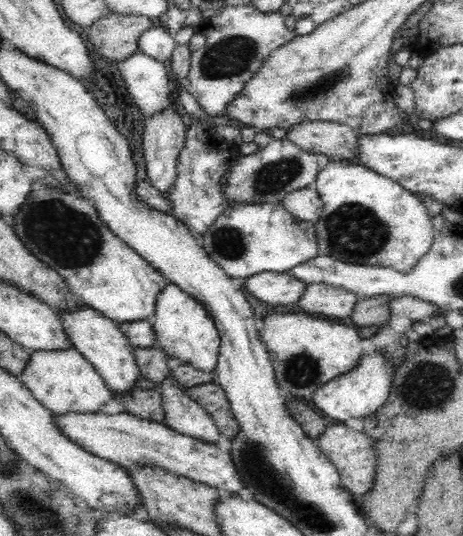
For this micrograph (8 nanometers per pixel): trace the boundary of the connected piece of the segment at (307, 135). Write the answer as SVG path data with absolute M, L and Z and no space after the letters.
M302 122L287 130L286 137L327 162L355 163L360 154L359 134L340 123Z

